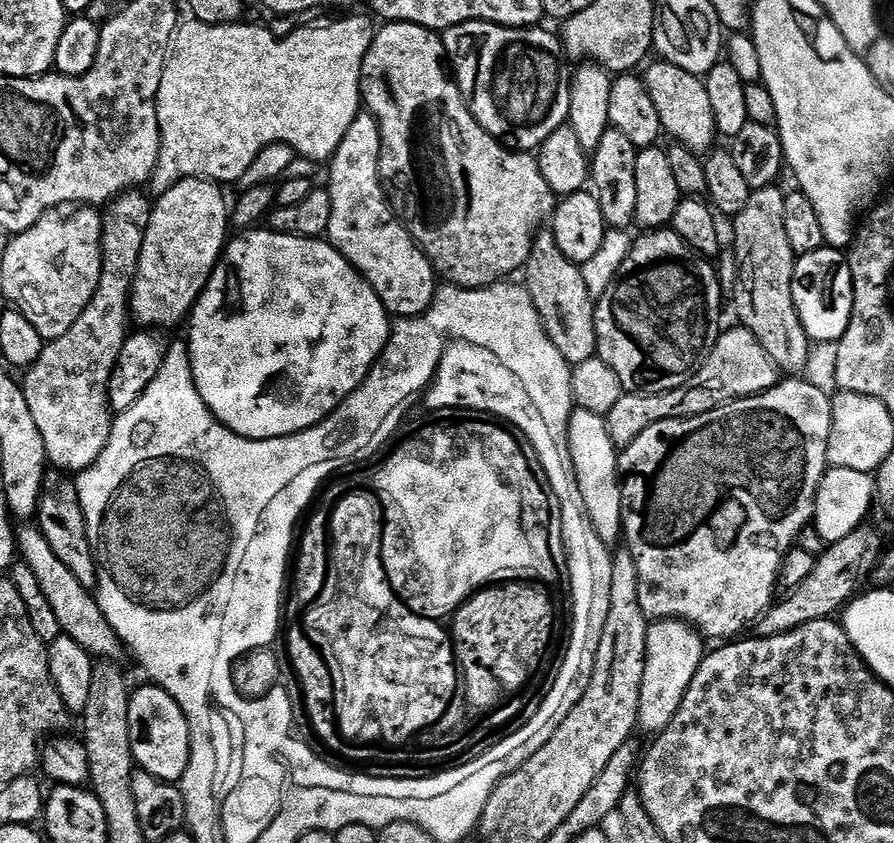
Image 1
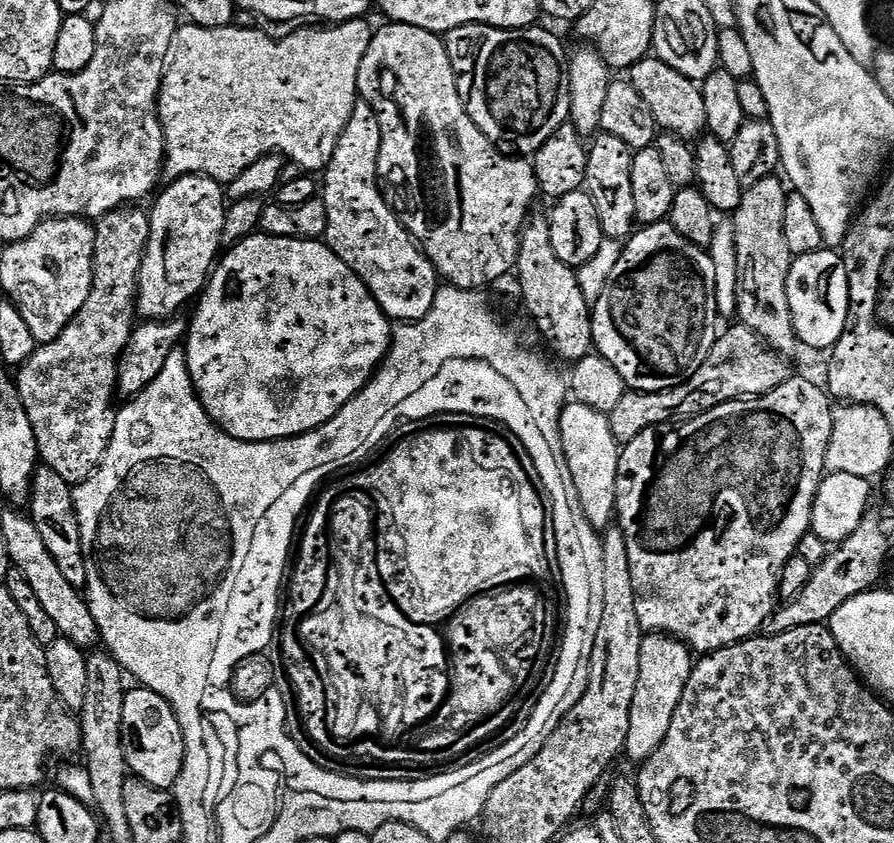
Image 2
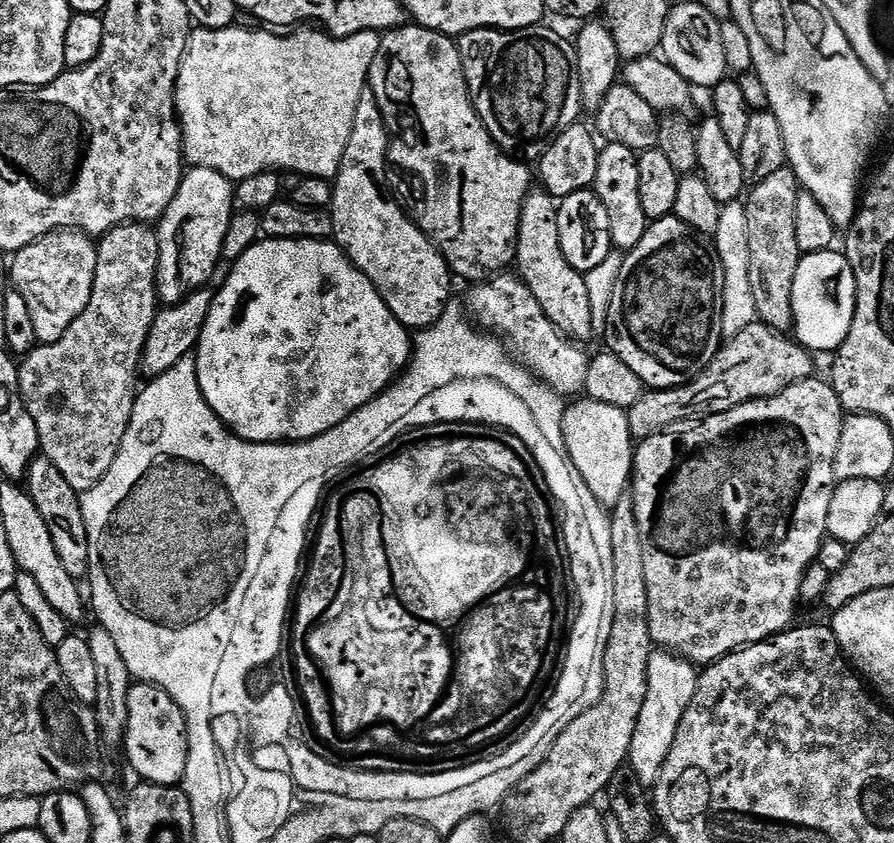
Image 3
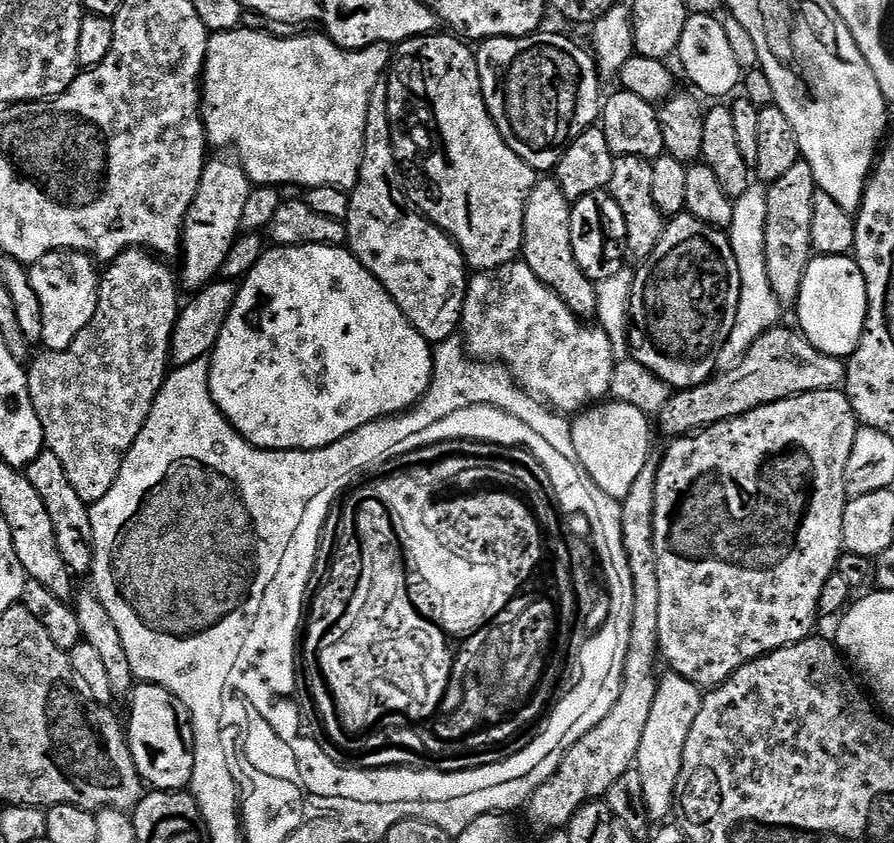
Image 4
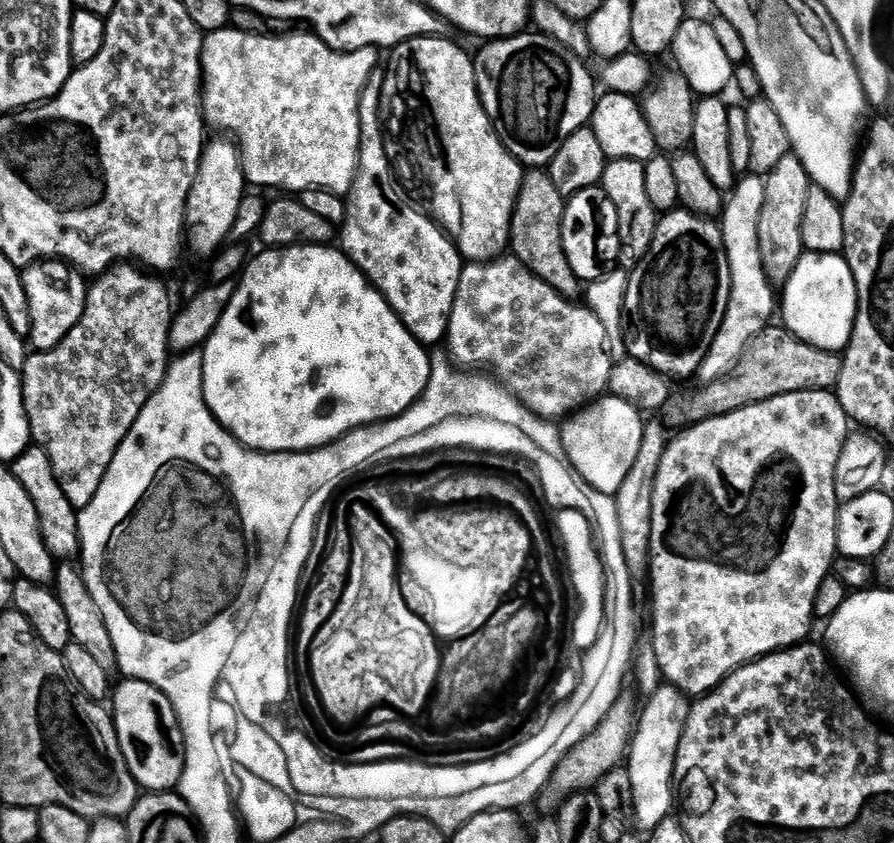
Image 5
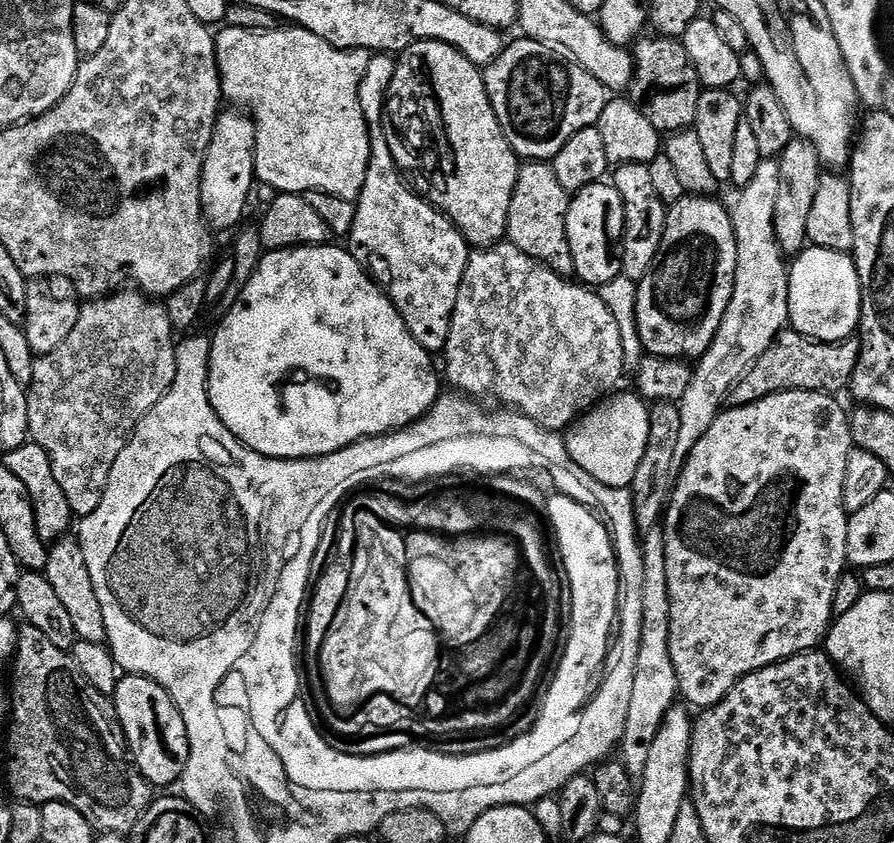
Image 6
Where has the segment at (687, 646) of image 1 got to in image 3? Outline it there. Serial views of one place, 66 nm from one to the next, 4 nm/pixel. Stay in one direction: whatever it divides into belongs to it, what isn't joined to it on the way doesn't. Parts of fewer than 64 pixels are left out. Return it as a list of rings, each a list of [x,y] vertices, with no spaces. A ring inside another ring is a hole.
[[[654,650],[647,660],[647,692],[640,707],[636,732],[631,740],[628,764],[640,785],[653,789],[673,748],[685,710],[689,708],[699,684],[697,667],[691,661],[667,650]]]

